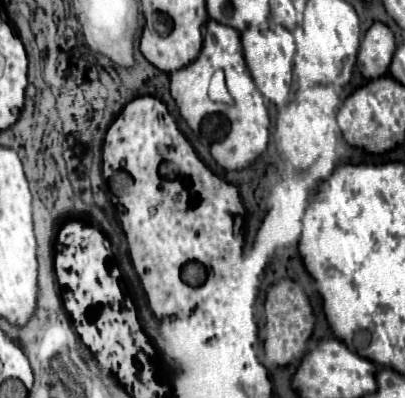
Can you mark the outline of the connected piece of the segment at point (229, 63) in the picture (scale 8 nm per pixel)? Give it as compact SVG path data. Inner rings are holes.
M213 19L207 21L205 33L203 33L203 49L199 57L175 71L171 75L171 95L179 107L181 117L187 121L191 131L197 135L199 141L205 141L211 149L213 159L223 169L245 169L255 163L255 159L267 149L269 141L269 113L265 107L263 95L257 91L253 77L249 75L249 69L243 59L243 47L241 47L241 35L229 27L221 25ZM217 69L225 69L229 75L229 93L235 99L235 105L225 103L213 103L207 95L209 79Z

